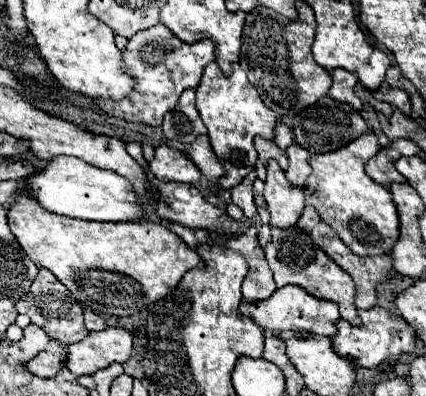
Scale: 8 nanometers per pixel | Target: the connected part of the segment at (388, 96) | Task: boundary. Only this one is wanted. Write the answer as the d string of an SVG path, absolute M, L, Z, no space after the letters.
M384 85L384 87L380 87L378 91L374 91L374 97L376 99L380 99L380 101L386 101L386 103L390 103L392 107L398 107L402 113L410 113L410 97L408 97L408 93L406 91L402 91L402 89L394 89L394 87L388 87L388 85Z

